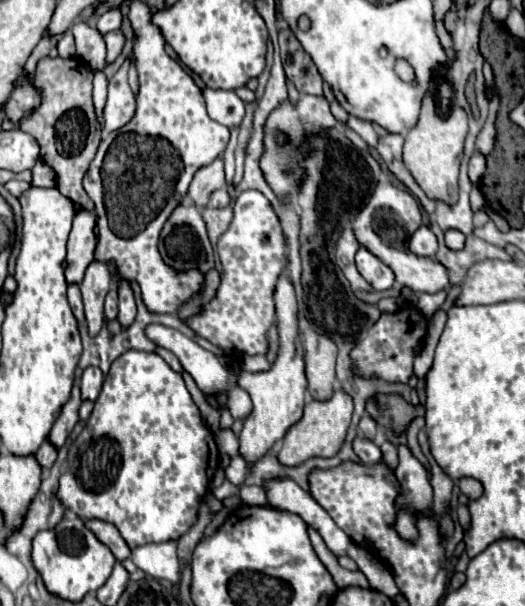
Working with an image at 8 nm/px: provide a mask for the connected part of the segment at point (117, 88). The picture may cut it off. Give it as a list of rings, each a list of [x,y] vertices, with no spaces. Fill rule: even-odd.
[[[128,60],[114,74],[114,78],[110,78],[110,84],[108,84],[108,100],[104,106],[104,130],[106,132],[114,132],[122,128],[124,124],[128,124],[136,110],[134,94],[126,80],[126,70],[128,70]]]

